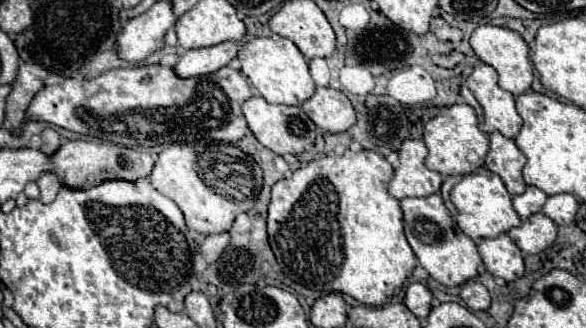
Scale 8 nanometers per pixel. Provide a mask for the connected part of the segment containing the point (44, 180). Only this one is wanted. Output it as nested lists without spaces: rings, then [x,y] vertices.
[[[42,173],[38,177],[38,187],[40,187],[42,203],[52,203],[56,199],[56,193],[62,187],[62,183],[60,183],[60,177],[56,177],[56,173]]]

